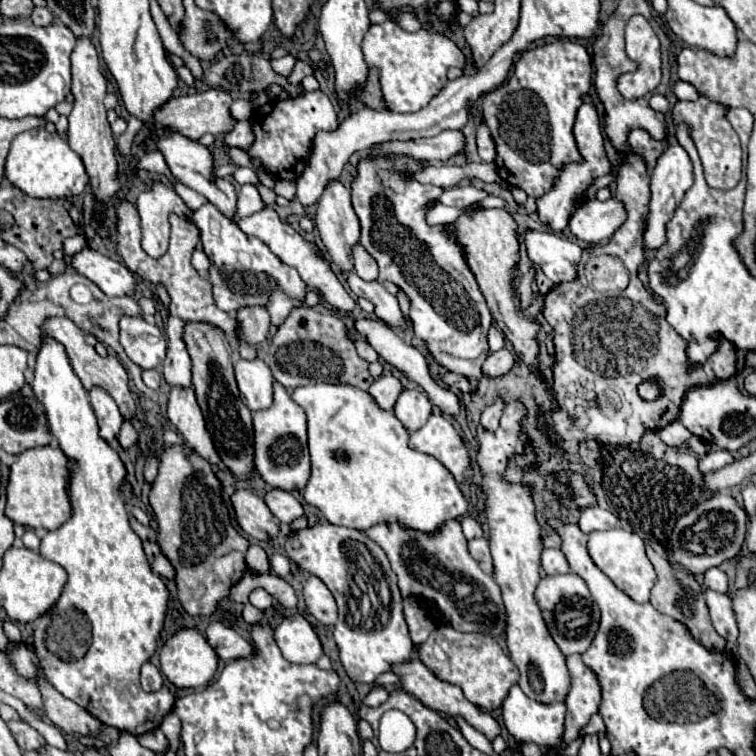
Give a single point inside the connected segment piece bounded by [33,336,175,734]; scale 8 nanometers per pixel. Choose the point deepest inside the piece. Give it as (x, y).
(110, 581)

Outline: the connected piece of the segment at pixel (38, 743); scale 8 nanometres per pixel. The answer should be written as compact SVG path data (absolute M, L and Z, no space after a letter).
M21 720L7 722L7 726L9 726L9 730L11 730L11 734L13 734L13 738L21 750L37 750L45 744L43 736L39 736L29 724L25 724Z

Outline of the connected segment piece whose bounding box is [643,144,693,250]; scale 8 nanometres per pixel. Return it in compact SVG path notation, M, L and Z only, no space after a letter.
M669 144L663 156L657 160L655 170L651 172L651 200L649 200L649 214L647 224L643 232L643 244L649 250L659 250L663 244L667 244L667 222L677 210L685 190L693 184L693 166L689 162L689 156L685 150L681 150L679 144Z

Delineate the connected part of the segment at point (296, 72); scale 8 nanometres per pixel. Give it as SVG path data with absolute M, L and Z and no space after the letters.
M297 60L297 62L295 62L293 72L287 76L287 82L289 82L289 84L299 84L299 80L303 80L303 78L305 78L305 76L309 76L309 74L315 74L313 64L311 64L311 62Z

